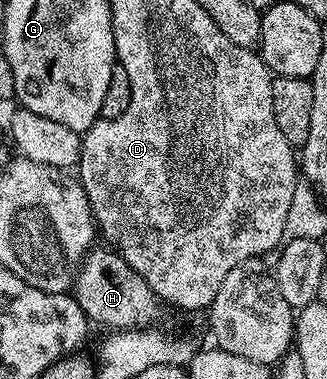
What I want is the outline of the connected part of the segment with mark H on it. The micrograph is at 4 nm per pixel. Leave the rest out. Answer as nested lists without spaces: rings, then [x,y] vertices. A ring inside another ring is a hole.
[[[91,247],[76,273],[72,284],[72,295],[78,301],[80,310],[84,310],[87,321],[103,324],[106,330],[117,328],[150,328],[159,323],[158,315],[164,311],[158,295],[123,262],[117,251],[109,247]]]

